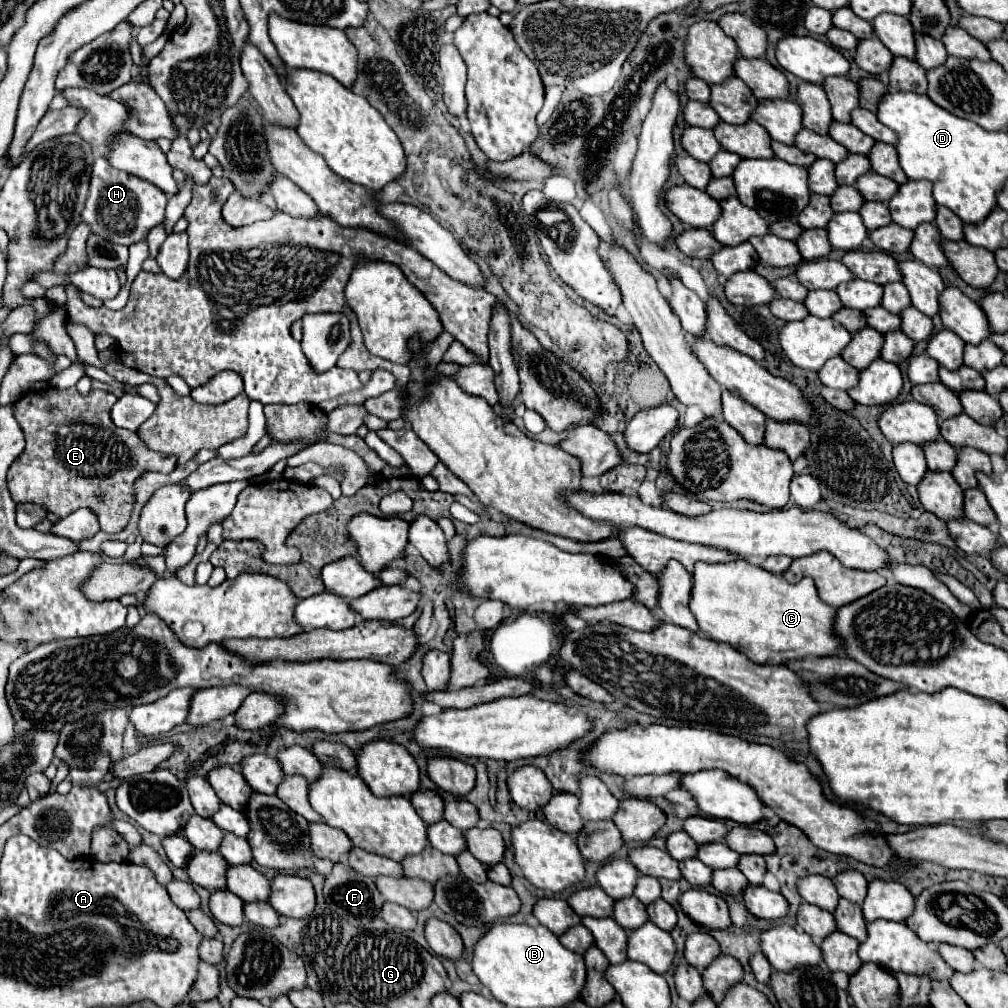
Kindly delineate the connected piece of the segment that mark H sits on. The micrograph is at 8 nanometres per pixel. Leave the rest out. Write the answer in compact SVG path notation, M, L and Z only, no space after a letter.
M98 157L90 175L90 193L82 211L82 221L90 225L94 235L106 237L106 241L114 241L116 245L134 245L146 239L150 229L164 221L168 197L144 179L128 175L124 171L114 169L106 159Z

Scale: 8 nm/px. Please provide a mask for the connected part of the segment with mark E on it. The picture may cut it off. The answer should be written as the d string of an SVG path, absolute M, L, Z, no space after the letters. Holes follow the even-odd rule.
M46 387L42 391L28 391L16 401L16 417L26 437L26 449L22 455L10 465L8 469L8 489L12 493L14 503L36 503L40 507L46 507L48 511L54 511L60 517L70 515L72 511L80 507L90 507L94 515L98 517L104 533L120 533L128 521L130 511L134 507L134 489L132 485L136 479L146 471L158 471L158 473L172 473L176 469L176 457L154 453L144 445L142 439L134 431L120 429L110 419L110 409L116 403L116 397L108 391L92 389L86 397L78 393L76 387L68 389L54 389ZM96 485L98 491L106 493L104 501L96 499Z

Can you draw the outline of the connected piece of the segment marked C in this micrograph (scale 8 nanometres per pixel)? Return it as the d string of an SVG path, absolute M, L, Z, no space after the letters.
M746 559L730 563L698 563L690 597L700 631L714 641L740 649L754 663L784 665L802 657L842 653L842 641L834 637L834 607L820 601L810 577L792 585Z

